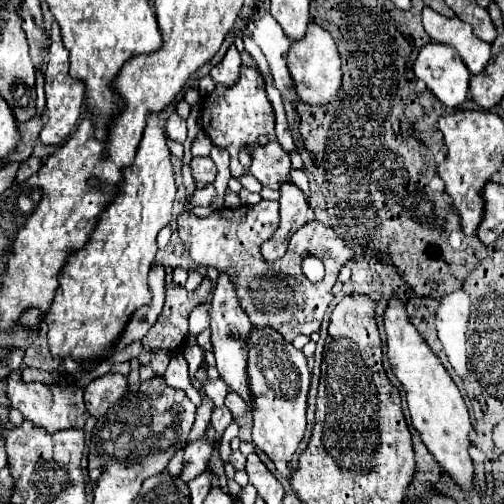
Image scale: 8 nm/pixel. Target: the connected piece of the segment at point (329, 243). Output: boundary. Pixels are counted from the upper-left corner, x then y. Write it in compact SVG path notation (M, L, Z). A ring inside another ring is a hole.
M261 199L253 207L237 207L237 209L217 209L209 217L199 219L193 213L181 213L179 219L179 237L187 247L193 263L203 267L215 267L219 273L229 275L235 285L237 299L251 319L255 329L273 327L287 341L293 341L299 333L311 335L319 331L323 315L333 299L333 285L337 281L341 265L345 265L353 251L345 245L343 239L335 235L331 227L321 223L307 223L301 231L295 233L289 241L287 253L277 261L265 261L261 253L261 245L277 231L279 227L279 203ZM307 255L315 255L325 265L325 279L319 283L311 283L303 271L301 261Z

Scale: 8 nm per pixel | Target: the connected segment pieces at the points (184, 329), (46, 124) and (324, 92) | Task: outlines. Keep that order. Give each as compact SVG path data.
M203 279L201 287L193 293L189 293L183 287L175 287L173 283L165 285L167 297L161 314L155 324L149 329L149 333L141 339L145 349L177 349L188 334L187 320L193 307L203 303L211 291L211 283Z
M57 23L51 25L51 45L47 49L47 71L45 71L45 95L47 95L47 105L43 113L43 131L41 131L41 141L45 145L61 145L69 133L75 129L79 117L81 117L81 107L85 99L85 85L69 75L69 55L65 51L65 45L61 43L59 27Z
M311 23L305 39L291 43L289 55L287 55L287 67L289 67L295 91L301 97L301 101L319 107L319 105L331 105L333 101L339 99L341 77L343 77L341 59L339 59L337 45L335 45L333 37L319 25Z

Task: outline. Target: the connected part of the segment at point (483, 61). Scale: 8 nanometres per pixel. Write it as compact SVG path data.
M423 9L423 27L433 41L451 45L463 57L471 75L481 73L491 59L491 45L477 39L469 23L463 23L459 17L447 19L433 9Z

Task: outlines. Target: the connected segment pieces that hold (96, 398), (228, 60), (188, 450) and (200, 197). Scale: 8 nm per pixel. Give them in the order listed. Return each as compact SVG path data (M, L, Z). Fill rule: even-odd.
M107 373L103 377L97 377L85 387L85 407L93 417L99 417L123 397L127 387L129 381L121 373Z
M231 45L223 61L211 69L211 77L215 83L233 87L239 81L239 71L241 71L241 53L237 51L235 45Z
M207 435L191 441L185 447L185 467L183 467L183 475L181 481L191 481L195 479L199 473L203 473L207 469L207 459L213 451L213 441L207 439Z
M207 185L203 189L197 189L193 193L193 205L203 205L203 207L213 207L213 199L215 199L215 187Z

